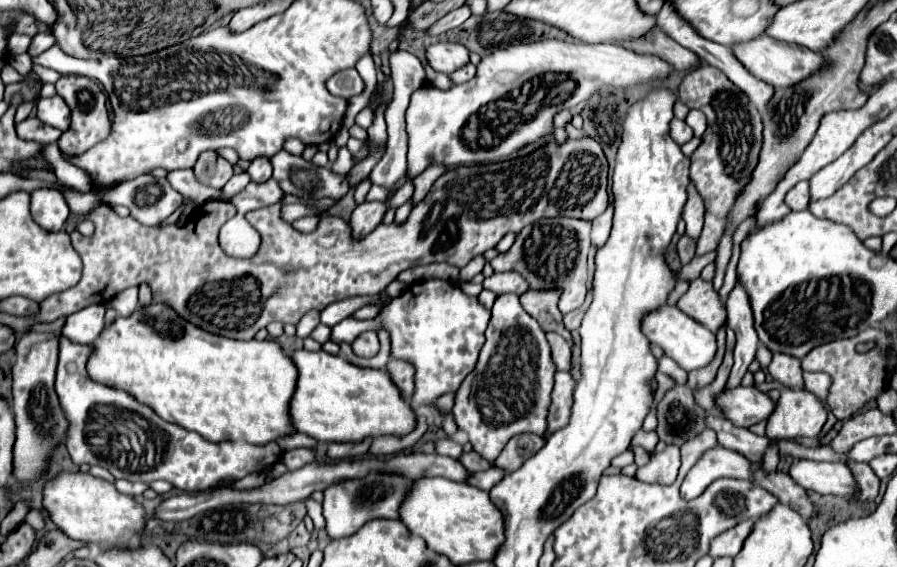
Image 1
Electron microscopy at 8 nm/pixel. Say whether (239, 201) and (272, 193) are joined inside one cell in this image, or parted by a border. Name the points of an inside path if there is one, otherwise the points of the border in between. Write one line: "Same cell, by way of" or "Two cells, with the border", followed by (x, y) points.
Same cell, by way of (238, 199)

